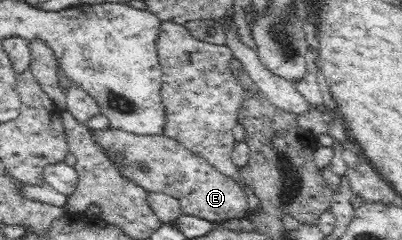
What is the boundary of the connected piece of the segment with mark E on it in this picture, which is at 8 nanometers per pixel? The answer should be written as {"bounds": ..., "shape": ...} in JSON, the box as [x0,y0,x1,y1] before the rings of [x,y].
{"bounds":[93,132,253,222],"shape":[[[95,132],[93,138],[102,145],[104,152],[117,150],[121,153],[126,163],[117,165],[117,168],[123,177],[133,181],[139,188],[146,188],[149,193],[163,192],[176,198],[184,214],[215,222],[231,221],[232,217],[250,217],[253,214],[241,187],[234,179],[219,172],[209,161],[176,140],[163,134],[141,136],[130,132]]]}

